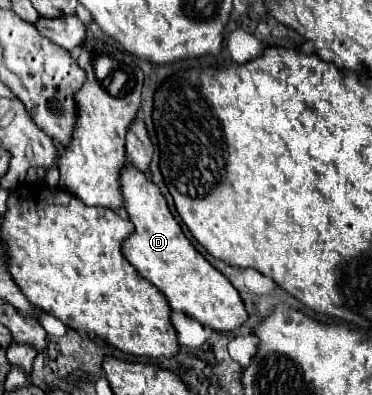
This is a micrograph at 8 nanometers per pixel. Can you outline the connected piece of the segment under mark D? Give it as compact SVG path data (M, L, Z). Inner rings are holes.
M126 164L120 170L120 190L124 210L128 212L134 232L124 240L124 256L130 260L142 278L148 278L168 300L172 310L194 316L202 326L216 332L232 332L248 318L238 290L222 276L184 236L182 228L168 210L158 186L150 182L136 166Z

